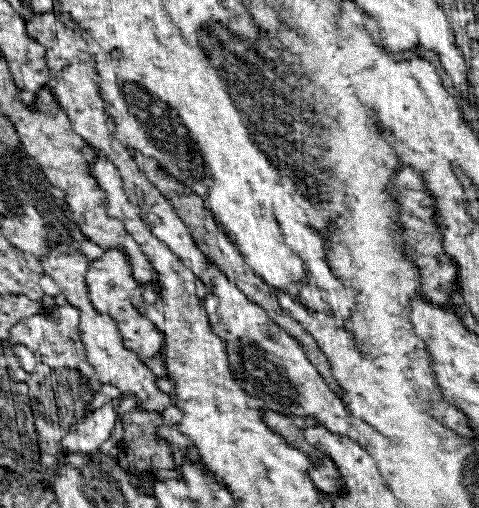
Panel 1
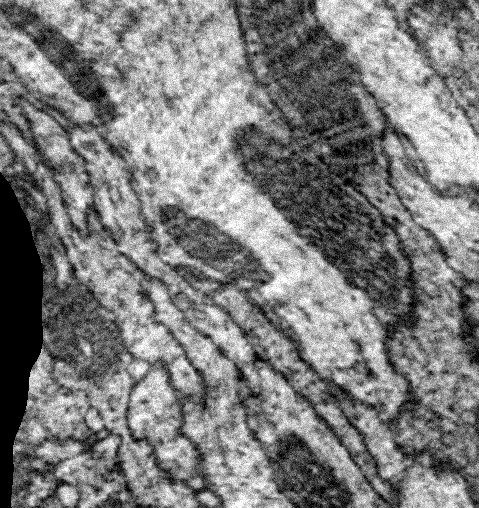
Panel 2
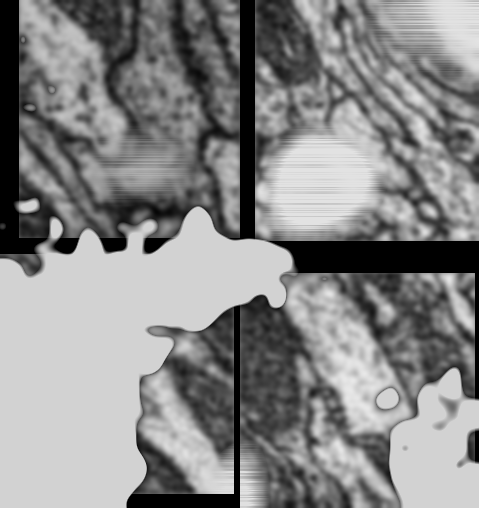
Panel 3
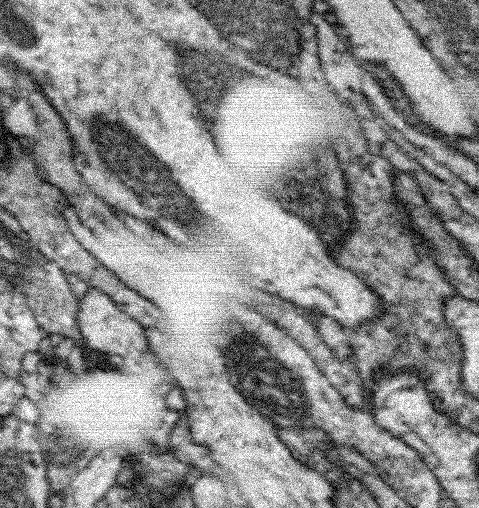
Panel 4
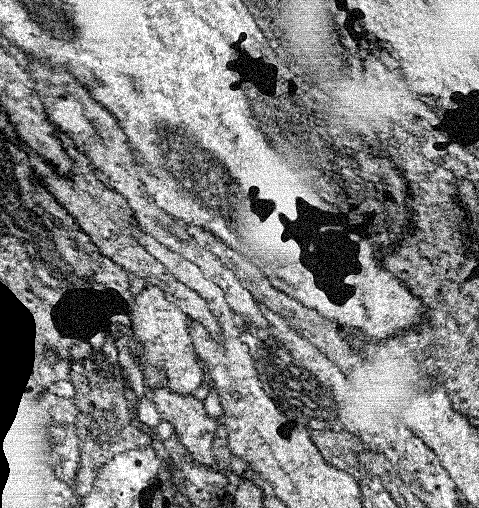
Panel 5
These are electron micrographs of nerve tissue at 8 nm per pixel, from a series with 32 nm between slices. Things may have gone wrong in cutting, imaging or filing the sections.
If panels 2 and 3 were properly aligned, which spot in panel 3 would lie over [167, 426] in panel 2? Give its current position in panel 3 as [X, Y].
[372, 141]

